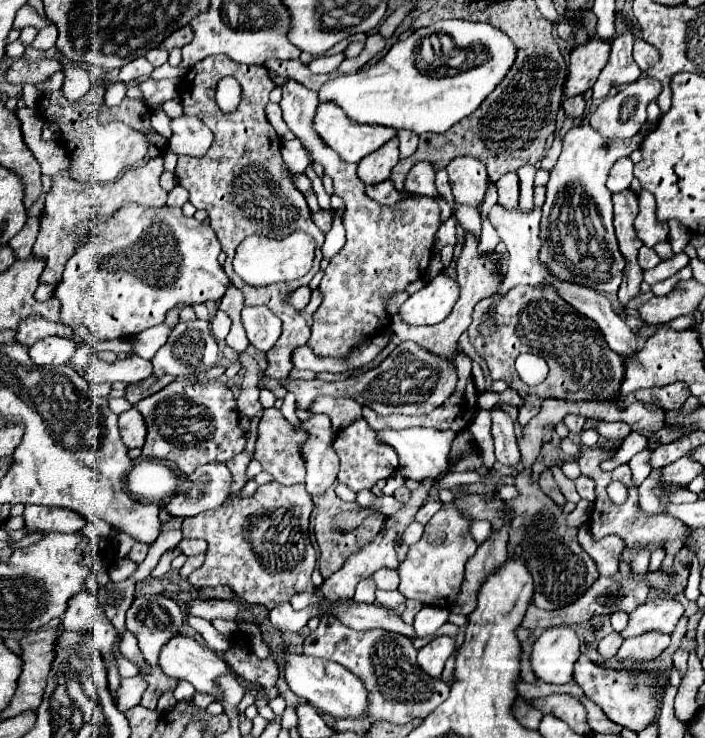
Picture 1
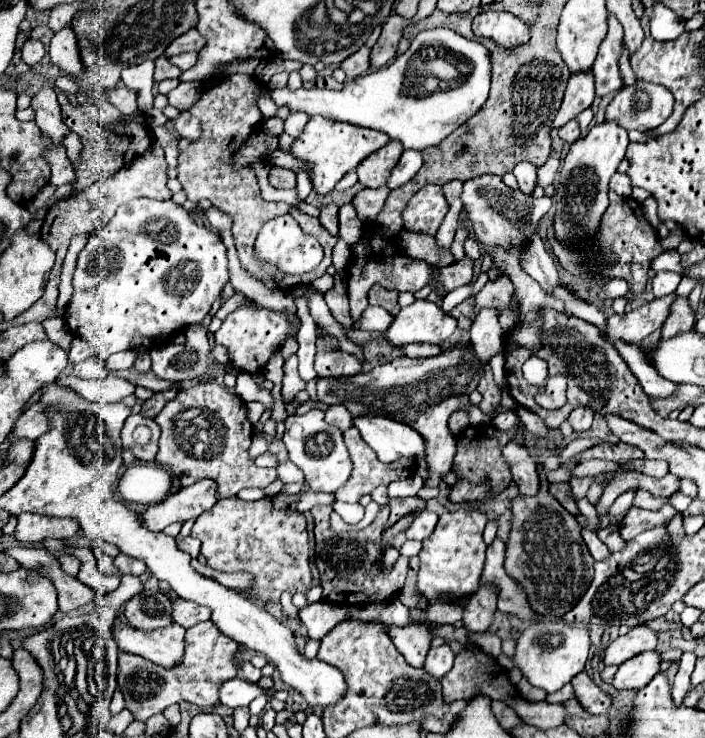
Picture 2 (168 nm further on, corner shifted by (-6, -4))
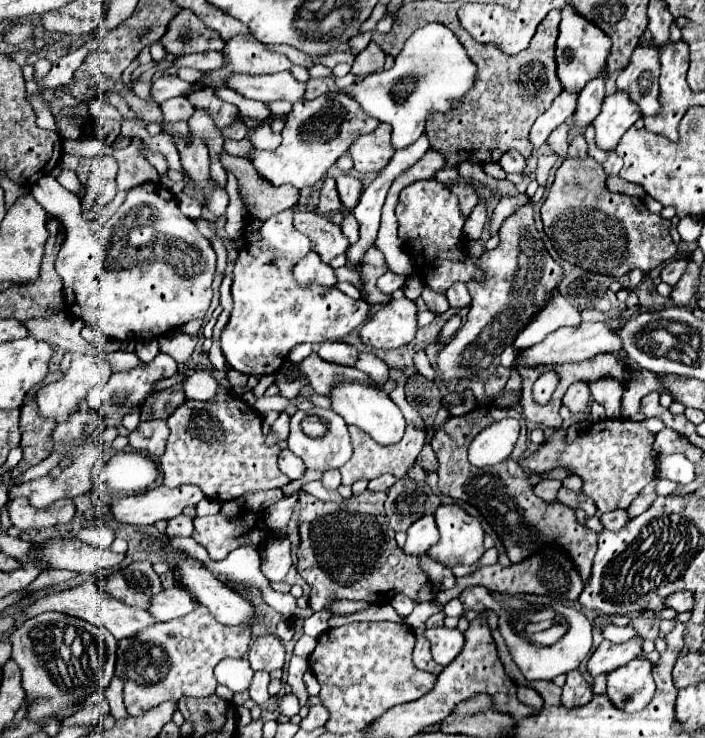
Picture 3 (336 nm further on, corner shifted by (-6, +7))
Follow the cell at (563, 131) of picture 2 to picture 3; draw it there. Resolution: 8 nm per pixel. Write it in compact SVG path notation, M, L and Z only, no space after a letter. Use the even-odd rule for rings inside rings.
M568 124L558 126L558 128L550 134L548 146L552 148L554 154L558 154L562 160L566 160L566 150L568 150Z

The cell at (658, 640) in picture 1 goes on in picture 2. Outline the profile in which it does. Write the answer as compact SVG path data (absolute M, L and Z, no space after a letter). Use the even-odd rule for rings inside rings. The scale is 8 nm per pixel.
M644 651L626 659L618 673L614 675L614 687L618 689L642 689L646 687L656 673L660 673L660 653L658 651Z

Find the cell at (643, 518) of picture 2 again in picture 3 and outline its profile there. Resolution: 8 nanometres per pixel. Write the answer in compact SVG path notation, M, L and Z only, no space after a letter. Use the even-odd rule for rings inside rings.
M620 510L620 512L608 512L608 514L600 516L600 522L608 530L618 530L618 528L622 528L628 522L628 516L626 516L624 510Z

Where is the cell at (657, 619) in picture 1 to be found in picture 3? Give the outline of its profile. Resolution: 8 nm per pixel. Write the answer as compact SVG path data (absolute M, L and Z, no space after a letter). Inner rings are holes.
M634 638L634 640L618 644L618 646L602 640L602 644L594 650L594 654L590 656L590 660L586 664L588 674L590 676L610 674L616 668L634 660L638 656L638 652L642 652L642 640L640 638Z

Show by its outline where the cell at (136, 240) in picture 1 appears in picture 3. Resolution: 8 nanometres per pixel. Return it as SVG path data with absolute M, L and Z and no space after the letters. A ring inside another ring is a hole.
M42 176L42 180L38 180L38 184L32 188L32 196L46 212L58 216L66 230L66 238L56 258L56 272L64 280L64 304L74 318L94 326L94 330L104 336L128 340L158 338L172 328L206 316L212 300L216 252L196 230L194 222L180 212L174 194L166 186L146 182L130 188L124 204L106 224L82 218L78 196L62 188L52 176Z

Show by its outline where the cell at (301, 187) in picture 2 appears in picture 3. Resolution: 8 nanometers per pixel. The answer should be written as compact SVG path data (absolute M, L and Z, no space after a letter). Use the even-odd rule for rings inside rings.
M284 210L272 216L270 220L266 220L260 230L260 240L240 250L236 266L234 266L234 282L232 282L234 308L232 308L228 324L222 330L220 348L226 362L234 370L248 376L276 374L296 344L302 344L302 342L318 344L328 340L330 342L340 340L348 336L354 328L362 326L368 318L370 304L366 300L352 300L346 294L342 294L336 286L320 286L316 282L302 286L294 278L292 268L310 252L310 238L294 228L292 216L294 216L292 210Z

